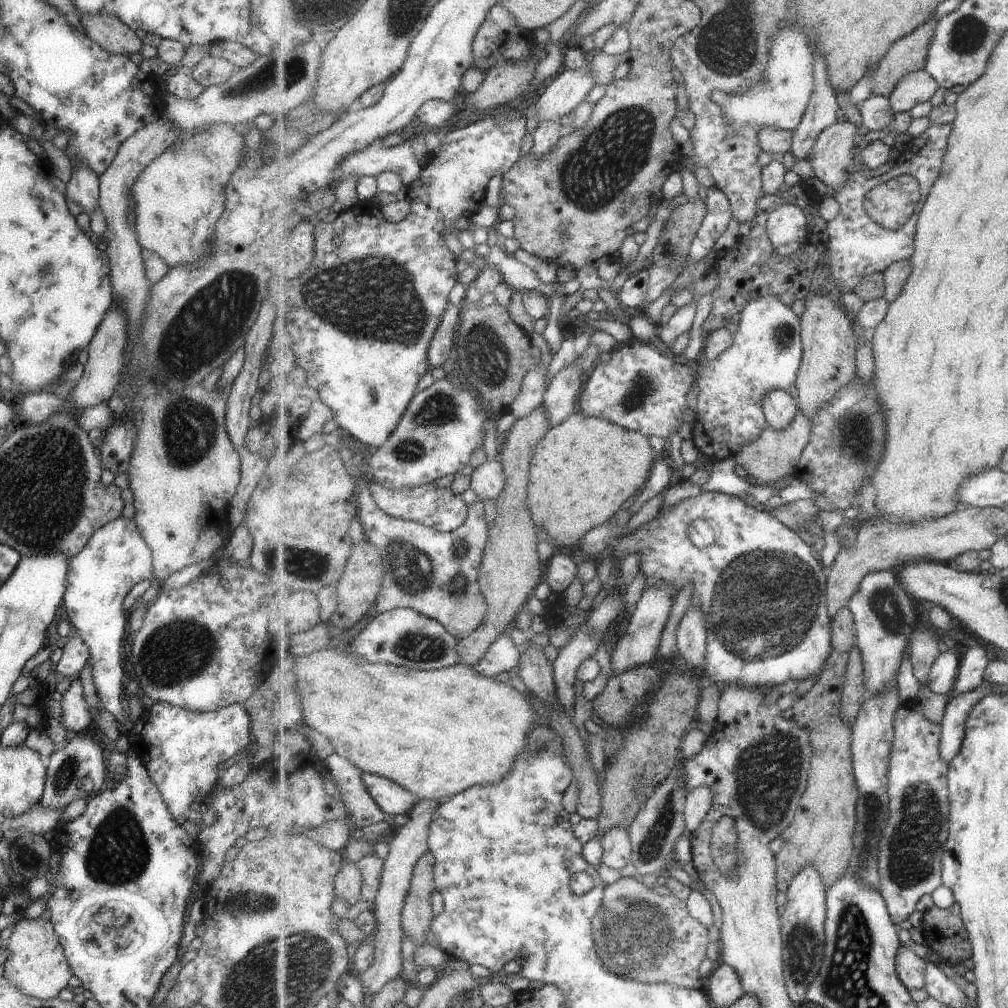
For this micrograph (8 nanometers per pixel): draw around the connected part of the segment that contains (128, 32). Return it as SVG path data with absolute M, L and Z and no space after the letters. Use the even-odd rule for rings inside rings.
M81 15L84 34L99 47L114 55L129 55L141 48L141 39L121 20L111 15Z

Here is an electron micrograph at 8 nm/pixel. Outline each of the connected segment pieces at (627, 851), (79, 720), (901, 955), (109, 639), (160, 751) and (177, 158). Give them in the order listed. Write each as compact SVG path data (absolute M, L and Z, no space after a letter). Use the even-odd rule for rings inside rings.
M613 827L599 840L603 854L601 862L612 869L625 868L632 857L630 832L625 827Z
M78 677L70 681L69 688L62 695L61 724L69 734L83 733L93 720L89 717L88 705L81 694L81 681Z
M903 947L898 951L896 968L899 978L909 990L926 988L926 966L929 962L923 960L913 949Z
M117 517L101 528L98 528L69 560L66 570L65 590L63 606L68 616L68 622L81 640L88 646L89 664L93 686L96 690L97 700L103 710L111 713L113 717L121 719L125 712L121 707L121 678L123 678L123 666L121 666L121 636L127 612L121 608L123 597L137 582L152 578L152 558L150 548L145 544L136 522L132 518Z
M155 701L149 708L143 710L143 714L138 719L134 720L125 735L130 745L129 748L144 764L151 782L157 787L167 810L178 825L186 820L190 811L189 806L193 802L201 803L206 794L215 788L220 774L217 764L227 760L239 750L252 745L248 714L240 703L228 704L211 712L199 712Z
M213 123L211 126L207 126L205 131L200 133L193 132L190 137L187 137L184 141L179 141L174 145L167 147L161 154L158 154L149 164L143 167L143 170L135 177L133 184L130 188L129 198L131 198L131 206L135 214L133 230L136 234L136 241L140 248L146 248L155 252L161 260L163 260L167 266L172 267L173 265L183 264L185 261L192 261L198 259L198 254L206 249L208 240L212 237L211 233L215 226L215 221L219 218L219 215L223 212L224 207L224 186L227 184L231 173L239 166L241 166L242 160L242 149L246 143L246 137L244 135L236 134L233 131L231 125Z

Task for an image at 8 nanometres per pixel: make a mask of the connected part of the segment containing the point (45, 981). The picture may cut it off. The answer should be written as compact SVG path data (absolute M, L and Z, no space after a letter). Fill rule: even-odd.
M46 915L33 919L19 919L13 925L6 950L9 954L2 963L4 968L2 977L27 996L52 999L62 988L65 988L67 980L71 978L72 974L60 941Z

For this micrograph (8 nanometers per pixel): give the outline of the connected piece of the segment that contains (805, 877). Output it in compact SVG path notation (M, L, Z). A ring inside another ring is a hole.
M815 867L802 870L786 892L782 919L783 958L786 964L787 990L796 1004L806 1000L807 989L818 976L826 951L827 891L822 876Z

